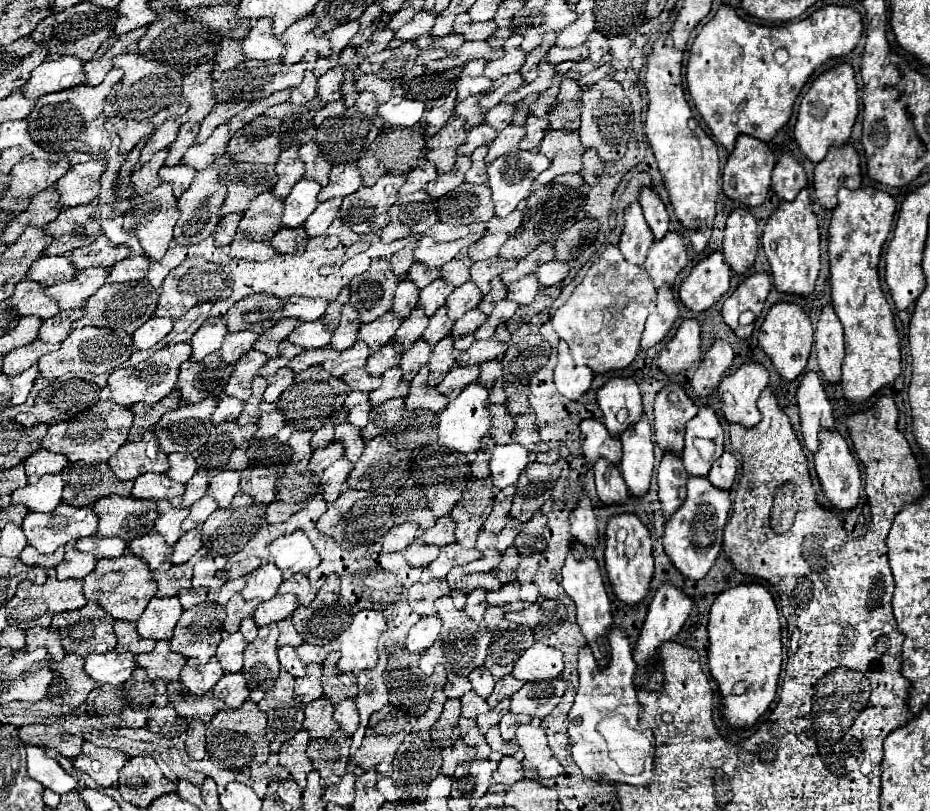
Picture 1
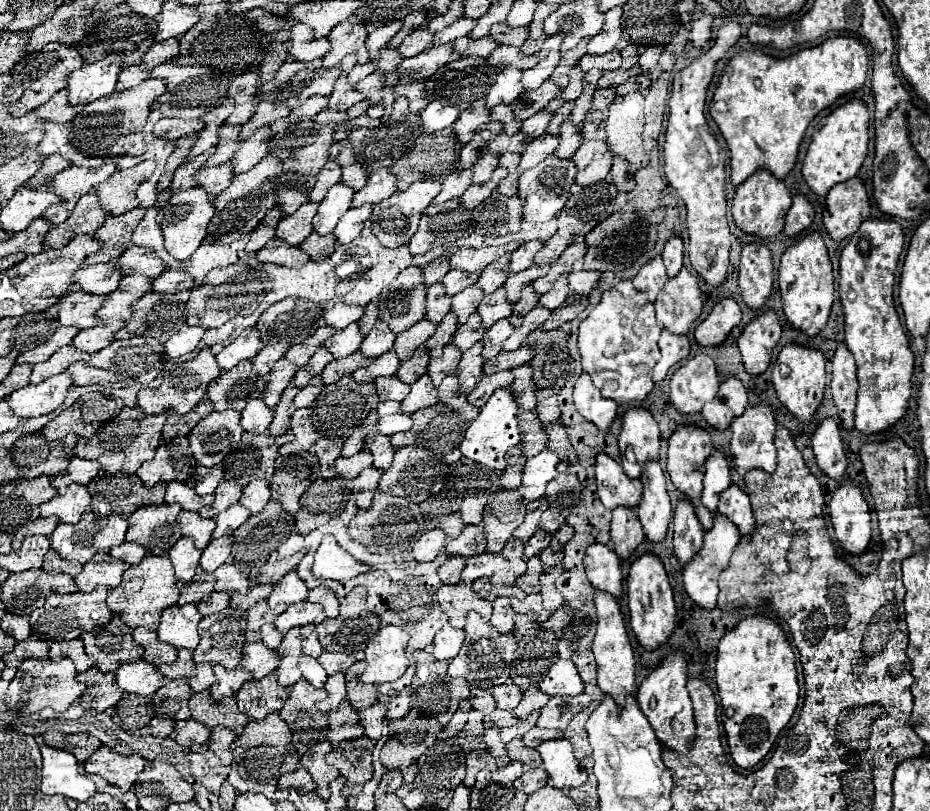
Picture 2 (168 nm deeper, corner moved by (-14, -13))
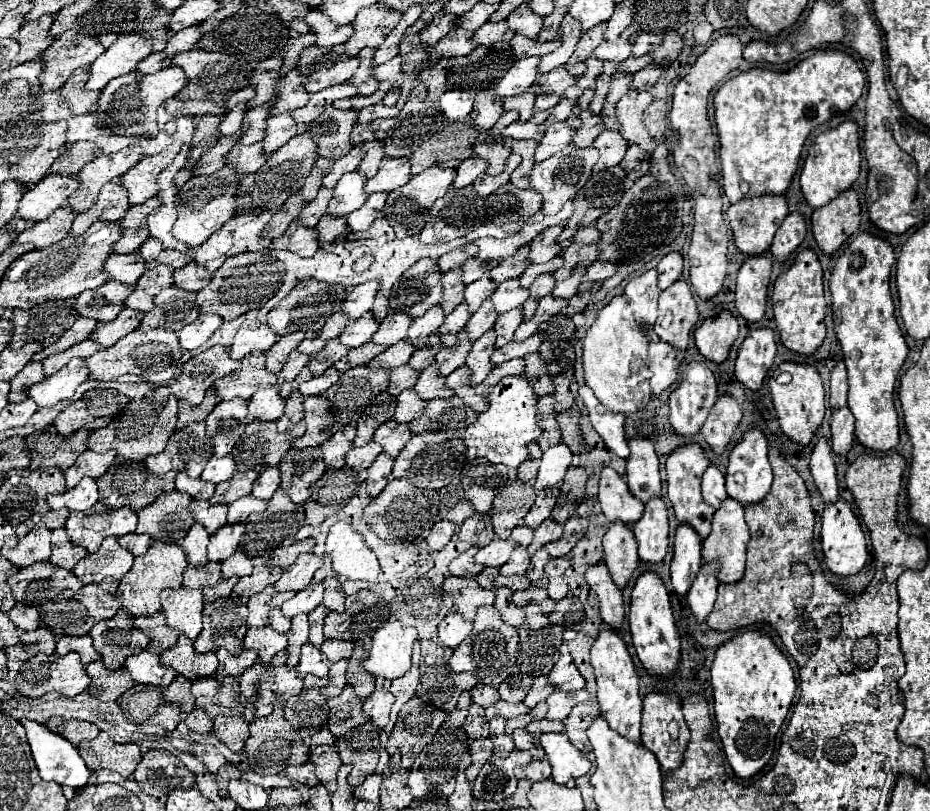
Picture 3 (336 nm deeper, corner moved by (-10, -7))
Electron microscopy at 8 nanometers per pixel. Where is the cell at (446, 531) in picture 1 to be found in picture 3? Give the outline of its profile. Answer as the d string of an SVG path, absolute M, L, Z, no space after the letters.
M473 514L471 518L467 518L459 532L457 538L463 542L469 542L477 548L487 546L493 540L493 528L491 528L491 518L489 514Z

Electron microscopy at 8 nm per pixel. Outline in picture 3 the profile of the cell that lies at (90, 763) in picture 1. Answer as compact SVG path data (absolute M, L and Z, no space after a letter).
M101 732L95 740L79 744L79 754L89 770L115 770L123 778L129 778L141 760L137 744L115 744L107 732Z

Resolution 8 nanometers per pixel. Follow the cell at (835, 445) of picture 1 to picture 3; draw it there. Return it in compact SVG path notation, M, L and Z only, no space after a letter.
M837 500L833 504L829 504L823 512L823 528L821 528L821 546L823 546L823 554L825 554L825 564L841 576L849 576L849 574L857 574L865 562L867 562L867 540L863 534L863 528L855 516L855 512L851 510L851 504L847 500Z

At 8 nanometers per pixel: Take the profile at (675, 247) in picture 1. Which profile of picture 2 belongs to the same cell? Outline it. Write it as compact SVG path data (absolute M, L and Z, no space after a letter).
M681 268L679 276L667 280L659 300L655 302L657 322L671 334L689 334L693 322L701 316L701 290L697 278Z

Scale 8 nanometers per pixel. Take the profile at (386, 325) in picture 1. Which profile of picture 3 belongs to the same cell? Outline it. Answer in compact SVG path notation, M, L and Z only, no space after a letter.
M433 306L431 310L427 310L421 318L415 318L413 324L407 330L407 340L415 346L415 348L423 348L427 344L427 336L437 332L437 328L443 324L445 314L439 306Z

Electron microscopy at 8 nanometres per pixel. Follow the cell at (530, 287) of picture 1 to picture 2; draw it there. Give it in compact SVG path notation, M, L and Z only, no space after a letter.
M559 278L557 284L555 284L555 288L551 292L547 292L547 294L541 296L539 304L545 306L545 308L549 308L549 310L555 310L555 308L559 308L565 302L567 296L569 296L569 282L567 282L567 278Z

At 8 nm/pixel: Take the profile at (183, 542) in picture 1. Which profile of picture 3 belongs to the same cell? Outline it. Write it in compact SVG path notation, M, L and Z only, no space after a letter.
M225 524L219 532L215 532L211 536L211 542L207 546L207 558L215 560L215 562L223 562L225 558L229 558L235 548L239 546L239 538L245 530L245 524Z

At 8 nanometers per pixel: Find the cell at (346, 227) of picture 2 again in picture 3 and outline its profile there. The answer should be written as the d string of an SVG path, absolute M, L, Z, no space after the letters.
M385 192L367 196L367 202L365 202L365 204L363 204L359 210L355 210L355 212L351 212L351 214L347 216L349 230L351 230L351 232L367 230L367 228L371 226L371 222L377 218L379 210L383 208L383 204L385 204L385 198L387 198L387 194L385 194Z

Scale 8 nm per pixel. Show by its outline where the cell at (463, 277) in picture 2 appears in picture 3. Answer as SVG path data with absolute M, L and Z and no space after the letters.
M469 258L469 260L461 266L463 284L469 284L469 282L479 280L491 266L493 266L491 262L483 262L483 260L479 260L479 258Z

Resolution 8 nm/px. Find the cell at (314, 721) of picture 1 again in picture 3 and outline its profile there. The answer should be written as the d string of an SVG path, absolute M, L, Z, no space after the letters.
M347 684L339 696L327 698L329 706L329 730L339 736L347 730L365 724L365 716L361 710L361 698L355 698L353 688Z

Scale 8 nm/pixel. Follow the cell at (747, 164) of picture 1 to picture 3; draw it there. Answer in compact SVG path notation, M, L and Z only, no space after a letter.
M777 194L743 198L727 210L735 244L745 254L763 254L787 216L787 200Z

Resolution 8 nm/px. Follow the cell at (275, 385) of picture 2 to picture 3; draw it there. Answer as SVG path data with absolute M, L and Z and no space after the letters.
M293 350L287 358L287 362L283 364L283 370L279 372L279 388L281 388L281 394L283 398L287 398L291 394L291 380L303 370L303 366L309 362L309 356L305 354L299 354L297 350Z

